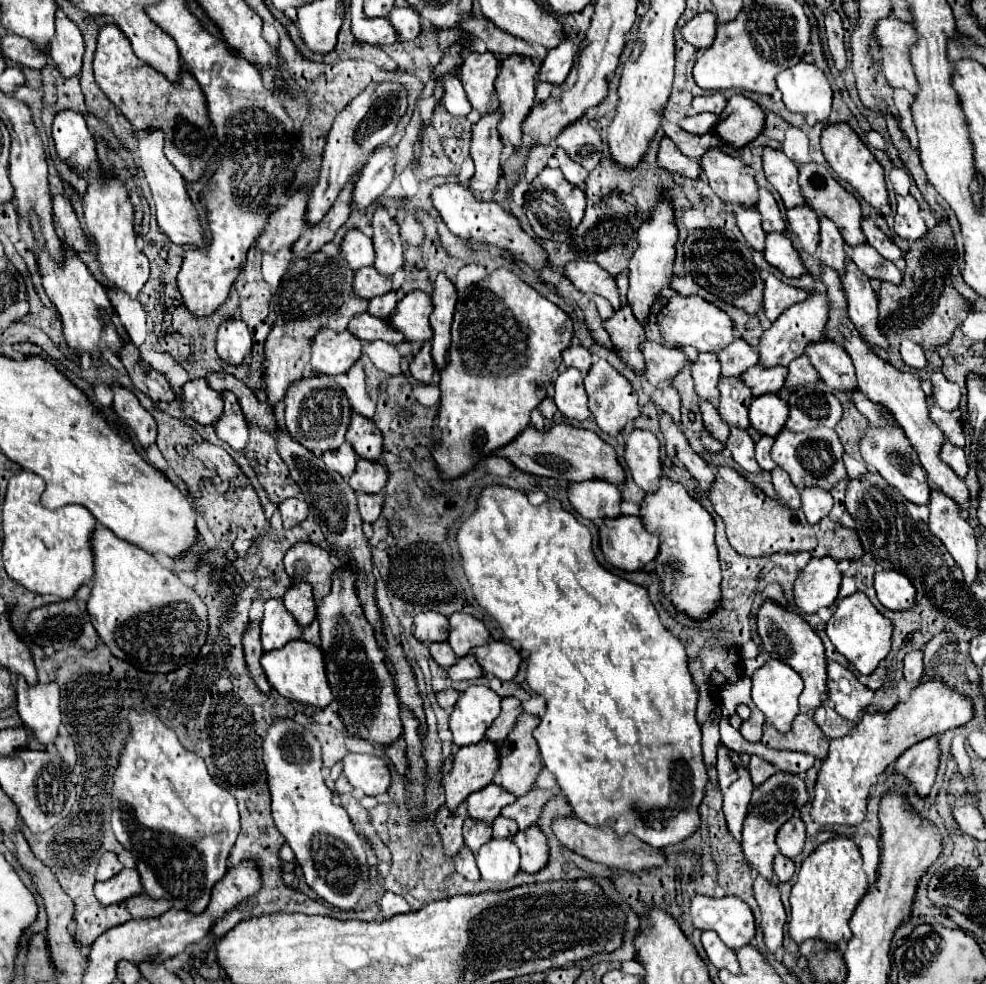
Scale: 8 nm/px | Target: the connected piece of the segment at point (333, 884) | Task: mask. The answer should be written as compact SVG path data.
M284 718L270 726L264 738L264 764L268 770L268 788L272 794L272 818L286 842L290 844L298 864L302 866L306 884L330 906L340 910L354 910L362 896L370 888L370 866L366 862L366 842L354 830L350 816L342 806L332 802L332 790L326 786L322 776L322 758L320 758L318 740L298 722Z

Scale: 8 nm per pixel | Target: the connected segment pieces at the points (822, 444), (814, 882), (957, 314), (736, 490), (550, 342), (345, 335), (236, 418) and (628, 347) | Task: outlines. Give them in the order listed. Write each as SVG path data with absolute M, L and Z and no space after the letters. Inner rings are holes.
M784 428L776 436L776 442L772 436L762 436L756 444L756 462L760 464L760 468L772 472L772 468L776 468L776 464L778 464L782 470L788 472L792 484L798 490L804 490L808 486L832 490L840 480L846 478L842 454L844 454L842 442L840 442L836 430L832 430L832 428L812 428L812 430L804 430L800 434ZM770 448L772 448L772 458L770 458Z
M836 836L820 844L804 862L798 872L798 880L790 894L790 938L800 946L806 940L822 940L826 946L844 950L846 942L852 938L848 922L854 910L868 892L866 874L862 870L862 856L858 846L846 838Z
M938 224L934 230L928 230L928 234L918 240L910 252L906 254L906 272L902 276L902 284L900 286L892 286L892 284L882 284L880 286L880 292L878 292L878 328L880 332L888 338L888 348L876 348L872 346L872 350L886 362L890 362L894 368L902 370L902 372L914 372L914 368L908 368L900 358L898 358L898 346L904 338L916 342L922 346L922 350L926 352L926 358L928 358L928 368L930 372L934 370L940 370L942 368L942 358L940 354L936 352L938 346L946 344L950 338L952 338L952 332L964 322L964 318L968 316L970 308L968 308L968 302L954 290L952 282L950 282L950 256L946 256L946 250L950 254L950 250L954 248L954 238L952 238L952 230L946 226L946 224Z
M718 468L718 478L708 490L716 514L726 524L730 546L742 556L764 556L774 552L810 552L814 558L832 556L838 560L858 560L862 546L854 530L822 518L818 524L808 524L802 510L790 510L786 504L770 500L756 490L746 478L732 468Z
M506 268L494 270L460 294L452 320L448 364L440 372L442 400L438 426L442 438L434 448L434 460L444 478L462 476L474 468L482 456L490 456L492 450L510 444L530 424L530 412L544 400L550 378L562 362L562 352L570 346L570 338L572 318Z
M322 330L314 336L310 348L310 368L318 374L338 376L350 370L350 366L360 358L362 344L348 330L332 332Z
M224 390L220 394L224 400L224 414L214 424L216 434L220 440L228 442L234 450L242 450L248 444L248 420L232 392Z
M622 306L612 314L612 318L604 320L604 328L610 334L614 344L614 352L620 360L634 372L644 372L644 356L640 352L640 344L646 342L646 332L642 324L634 318L630 306Z

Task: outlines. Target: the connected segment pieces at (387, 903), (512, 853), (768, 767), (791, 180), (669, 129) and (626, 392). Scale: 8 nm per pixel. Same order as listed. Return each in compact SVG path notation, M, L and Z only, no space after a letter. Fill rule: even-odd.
M386 892L380 898L380 912L384 914L384 918L392 918L394 914L410 912L410 906L408 906L408 902L402 896L398 896L394 892Z
M490 840L478 852L478 868L482 880L494 884L508 884L520 872L520 854L514 842Z
M752 756L750 760L750 776L752 776L752 782L754 786L760 786L764 780L768 780L768 776L772 776L776 770L772 764L768 764L766 760L758 758L758 756Z
M764 148L762 162L764 174L768 182L774 186L774 190L780 194L784 206L786 208L804 206L806 200L798 186L798 168L794 166L794 162L782 150L774 148Z
M662 116L662 130L664 130L664 134L680 148L680 152L686 154L686 156L690 156L690 158L700 158L700 156L706 152L706 148L700 146L700 136L690 134L690 132L684 132L678 124L668 122L664 116Z
M596 360L590 368L590 372L586 374L584 378L584 386L586 386L586 394L588 394L588 406L590 406L590 412L594 414L596 418L596 424L600 426L602 432L610 434L610 436L616 436L626 420L634 420L640 416L640 410L638 410L638 396L636 392L632 390L630 382L620 374L616 372L606 360Z

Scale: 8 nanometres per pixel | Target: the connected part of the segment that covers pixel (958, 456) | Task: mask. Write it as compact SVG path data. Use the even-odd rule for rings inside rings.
M948 438L944 440L942 448L940 448L940 458L960 476L964 478L966 476L966 470L968 470L968 464L966 464L966 454L964 454L964 448L960 446L954 446Z

